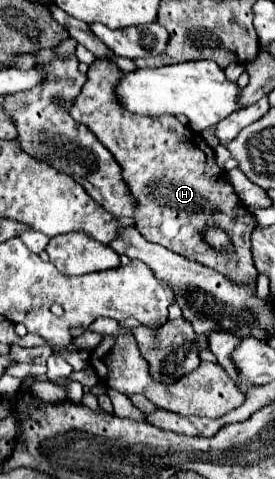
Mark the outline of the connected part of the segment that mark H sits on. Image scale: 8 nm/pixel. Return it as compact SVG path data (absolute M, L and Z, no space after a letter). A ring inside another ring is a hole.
M94 60L90 64L88 70L88 82L84 84L82 92L74 98L68 114L80 122L86 124L96 138L100 138L100 142L112 152L112 156L116 158L116 162L122 168L122 178L130 190L130 194L136 200L136 210L134 210L134 220L136 220L136 228L140 230L140 234L148 240L148 242L156 242L166 246L168 250L200 262L208 268L214 268L216 272L224 274L226 278L234 280L234 282L242 282L242 284L254 284L256 286L256 266L252 262L252 248L250 248L250 234L252 230L258 226L256 218L250 214L250 210L240 202L240 198L236 196L232 184L228 182L226 172L216 164L216 156L214 150L204 142L202 134L194 132L192 128L180 124L174 116L166 114L160 118L148 118L142 114L128 114L120 102L116 102L116 82L120 82L122 70L108 60ZM216 226L220 230L224 230L230 238L230 248L226 252L216 250L214 246L210 246L204 240L204 232L206 228Z

